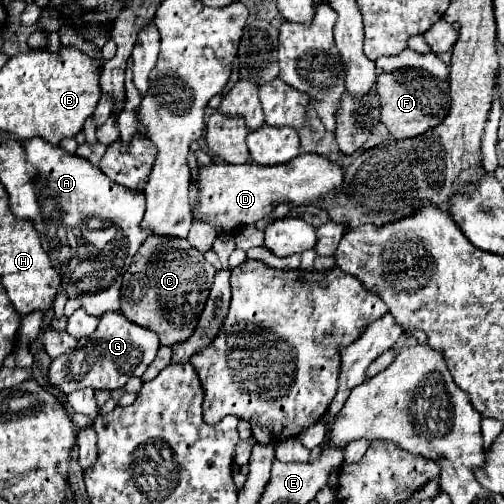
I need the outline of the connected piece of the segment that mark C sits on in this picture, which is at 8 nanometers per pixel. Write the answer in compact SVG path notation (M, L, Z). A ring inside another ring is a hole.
M151 235L135 253L129 271L123 275L121 313L141 327L153 329L161 345L185 341L205 305L213 283L215 267L205 261L203 253L189 245L187 239L169 235Z

